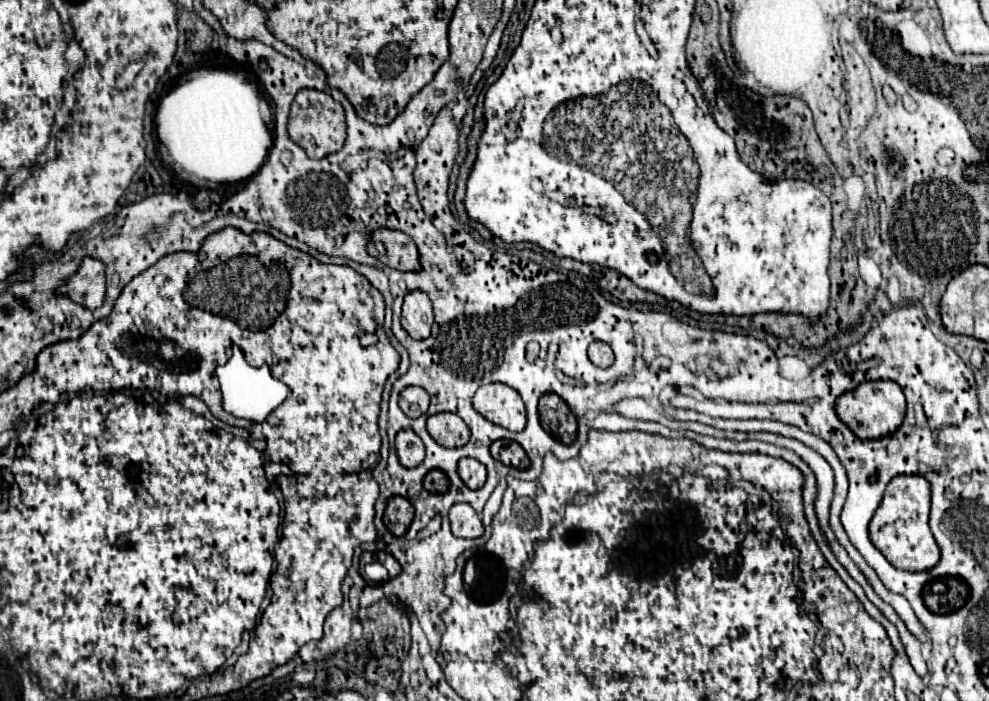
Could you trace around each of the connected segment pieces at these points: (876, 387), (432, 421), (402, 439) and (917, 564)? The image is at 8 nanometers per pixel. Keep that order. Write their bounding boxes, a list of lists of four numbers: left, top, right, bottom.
[[835,380,905,440],[427,412,471,448],[395,430,425,468],[869,476,939,572]]

